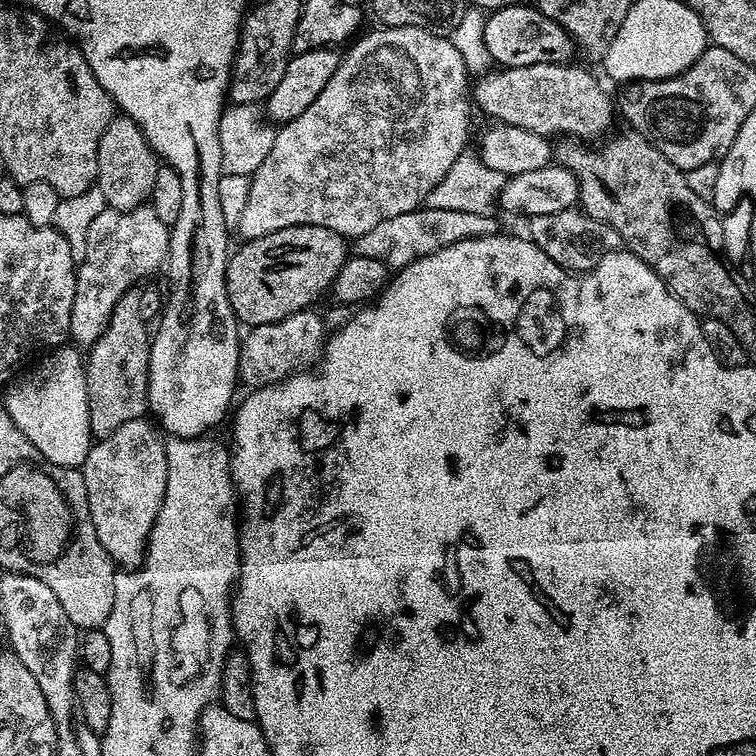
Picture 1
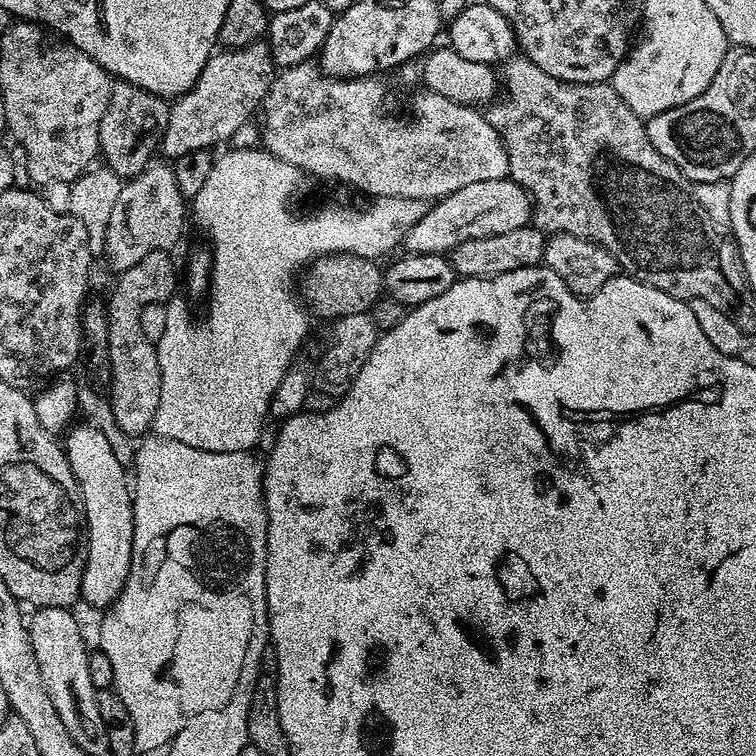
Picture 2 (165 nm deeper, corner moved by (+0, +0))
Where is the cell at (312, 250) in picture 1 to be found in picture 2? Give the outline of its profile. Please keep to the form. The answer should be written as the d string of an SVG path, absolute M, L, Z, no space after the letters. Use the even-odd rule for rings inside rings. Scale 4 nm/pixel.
M352 253L325 256L309 264L302 276L303 303L310 309L313 317L321 316L322 319L328 320L327 322L335 322L341 316L350 314L371 313L372 307L379 302L380 296L384 295L384 274L381 265L375 259L358 257Z

